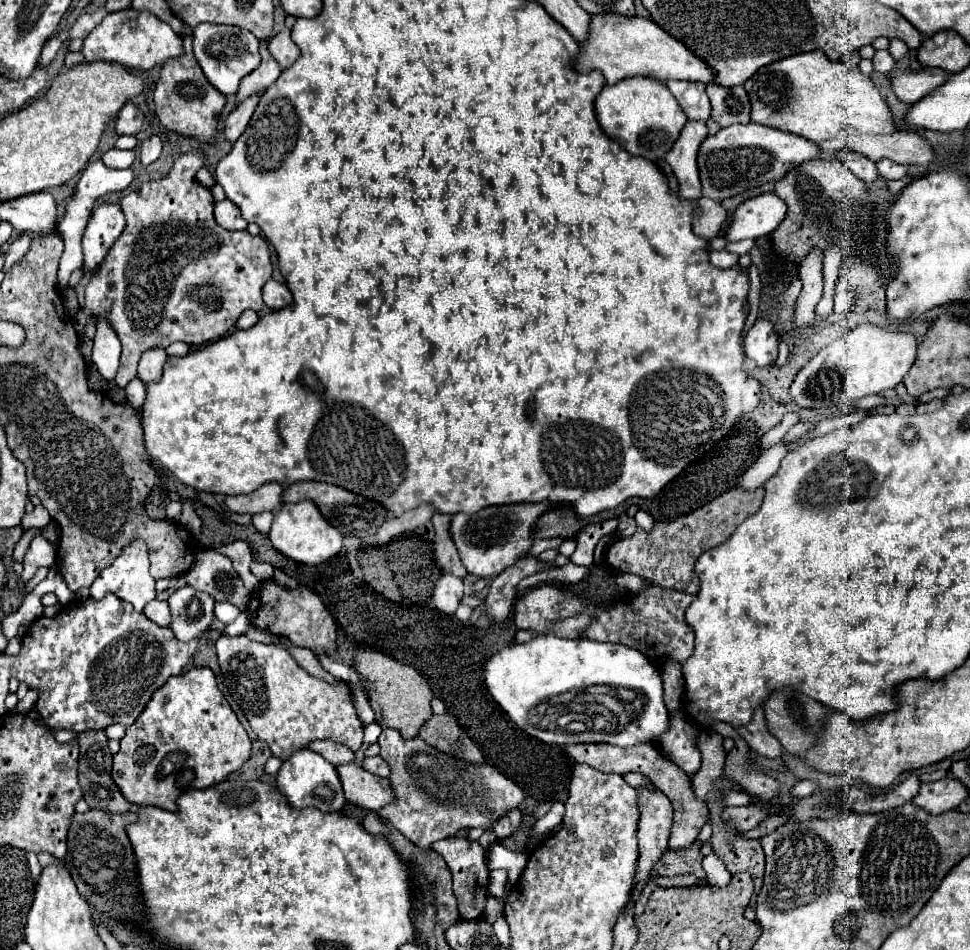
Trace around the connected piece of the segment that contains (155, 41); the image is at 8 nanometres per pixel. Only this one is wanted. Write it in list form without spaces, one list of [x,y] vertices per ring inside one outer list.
[[[116,11],[108,13],[100,25],[96,25],[90,35],[84,39],[82,53],[86,61],[108,61],[118,63],[128,69],[142,69],[150,71],[154,67],[160,67],[172,59],[178,59],[184,53],[182,47],[182,35],[172,31],[170,25],[160,21],[148,11]]]

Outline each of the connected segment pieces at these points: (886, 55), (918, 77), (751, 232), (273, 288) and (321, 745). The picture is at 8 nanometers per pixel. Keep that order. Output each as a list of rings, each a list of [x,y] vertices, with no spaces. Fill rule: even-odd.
[[[876,51],[872,63],[874,63],[874,71],[880,73],[880,75],[886,75],[886,73],[892,71],[894,65],[896,65],[894,57],[890,55],[890,51]]]
[[[920,69],[920,71],[898,71],[892,75],[892,89],[896,97],[904,103],[916,103],[930,91],[944,85],[950,75],[942,69]]]
[[[774,193],[758,195],[744,201],[736,213],[728,229],[722,233],[728,243],[742,241],[742,239],[758,239],[770,235],[784,219],[786,203],[776,197]]]
[[[270,279],[270,281],[264,285],[262,295],[264,295],[264,303],[266,303],[270,309],[274,309],[274,311],[284,309],[286,305],[292,303],[292,293],[290,293],[290,289],[288,289],[284,283],[278,283],[278,281],[274,281],[274,279]]]
[[[314,741],[308,747],[312,751],[316,751],[316,753],[320,753],[334,767],[344,765],[344,763],[354,763],[354,753],[350,749],[346,749],[344,745],[340,745],[340,743],[334,743],[334,741]]]

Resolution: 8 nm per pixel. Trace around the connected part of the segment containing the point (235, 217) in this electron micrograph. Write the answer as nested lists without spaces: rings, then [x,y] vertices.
[[[228,199],[216,203],[216,207],[214,207],[214,217],[216,217],[216,223],[218,223],[220,227],[228,229],[228,231],[242,231],[242,229],[246,229],[246,225],[248,225],[248,223],[242,219],[240,209],[238,209],[232,201],[228,201]]]

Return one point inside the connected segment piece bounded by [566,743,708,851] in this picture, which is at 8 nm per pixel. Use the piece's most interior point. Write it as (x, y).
(690, 813)

